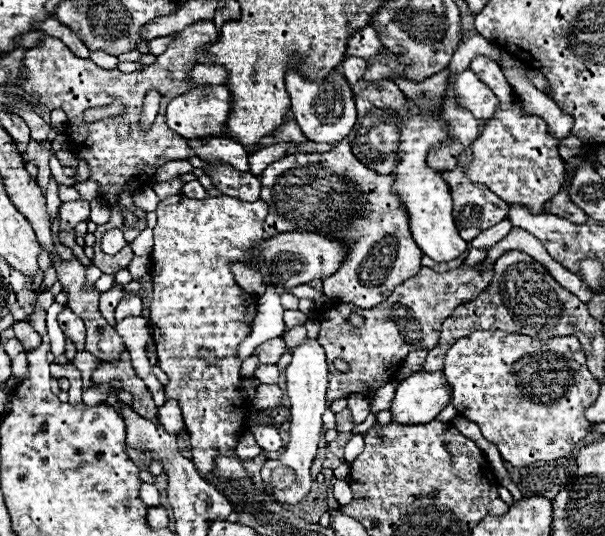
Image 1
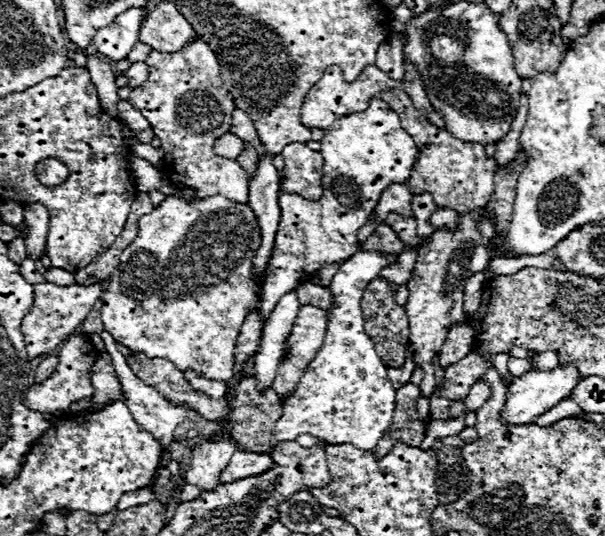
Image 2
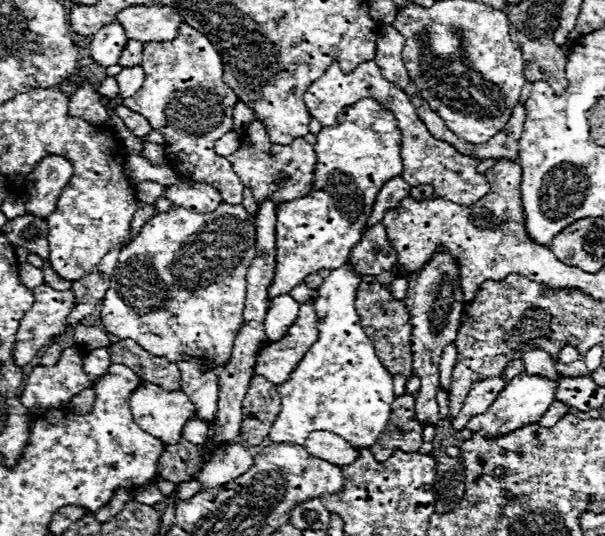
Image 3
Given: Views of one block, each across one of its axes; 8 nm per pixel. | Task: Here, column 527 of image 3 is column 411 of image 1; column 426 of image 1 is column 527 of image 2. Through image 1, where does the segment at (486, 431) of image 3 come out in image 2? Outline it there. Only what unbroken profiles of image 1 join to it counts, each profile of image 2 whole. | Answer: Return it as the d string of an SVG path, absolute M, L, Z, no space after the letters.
M560 364L554 370L530 370L522 376L518 376L514 380L514 384L510 384L506 388L506 408L502 412L502 418L510 424L524 424L524 422L534 422L534 418L538 418L540 414L548 412L550 408L554 408L558 402L562 402L564 398L572 396L572 390L576 388L576 384L580 382L580 372L574 364Z

